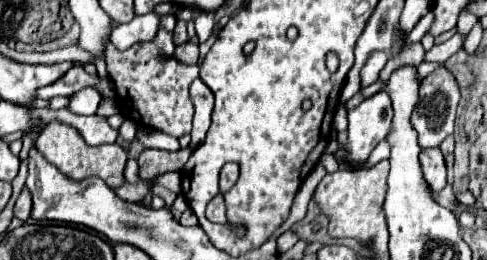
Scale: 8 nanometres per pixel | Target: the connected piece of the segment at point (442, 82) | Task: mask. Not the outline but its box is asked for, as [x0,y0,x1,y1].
[411,66,459,150]

